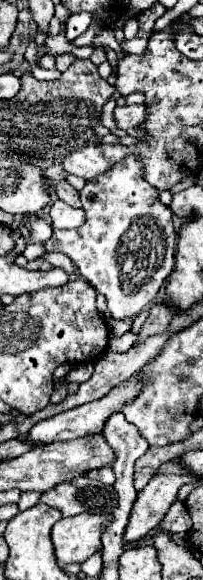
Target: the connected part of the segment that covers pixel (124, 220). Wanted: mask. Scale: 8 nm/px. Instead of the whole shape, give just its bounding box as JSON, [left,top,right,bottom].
[44,155,176,319]

